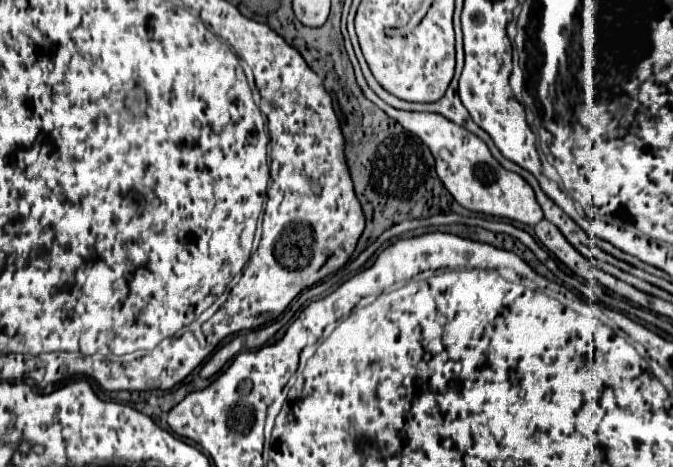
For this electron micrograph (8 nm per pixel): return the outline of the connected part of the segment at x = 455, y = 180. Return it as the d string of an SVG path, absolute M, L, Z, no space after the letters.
M384 102L382 110L398 120L408 132L416 134L432 152L436 160L436 174L442 180L442 184L448 188L448 192L454 196L454 200L464 206L466 210L506 218L514 222L522 222L528 226L536 226L544 214L540 204L536 202L532 186L518 176L516 172L510 172L498 164L498 160L492 158L488 146L472 132L456 126L448 118L436 114L436 112L406 112L396 110L390 104Z

